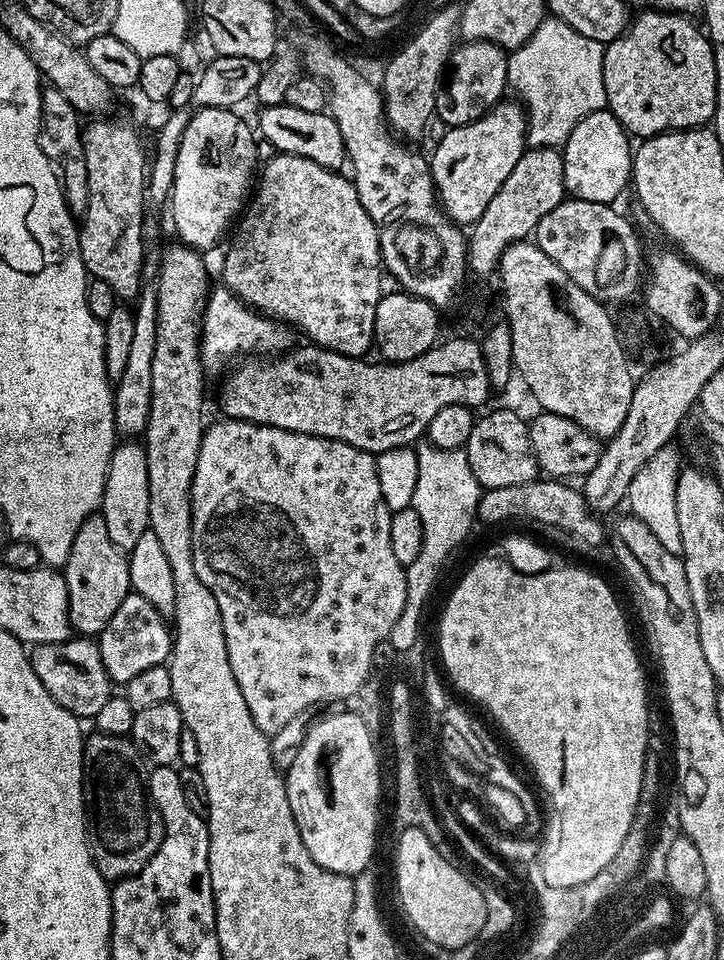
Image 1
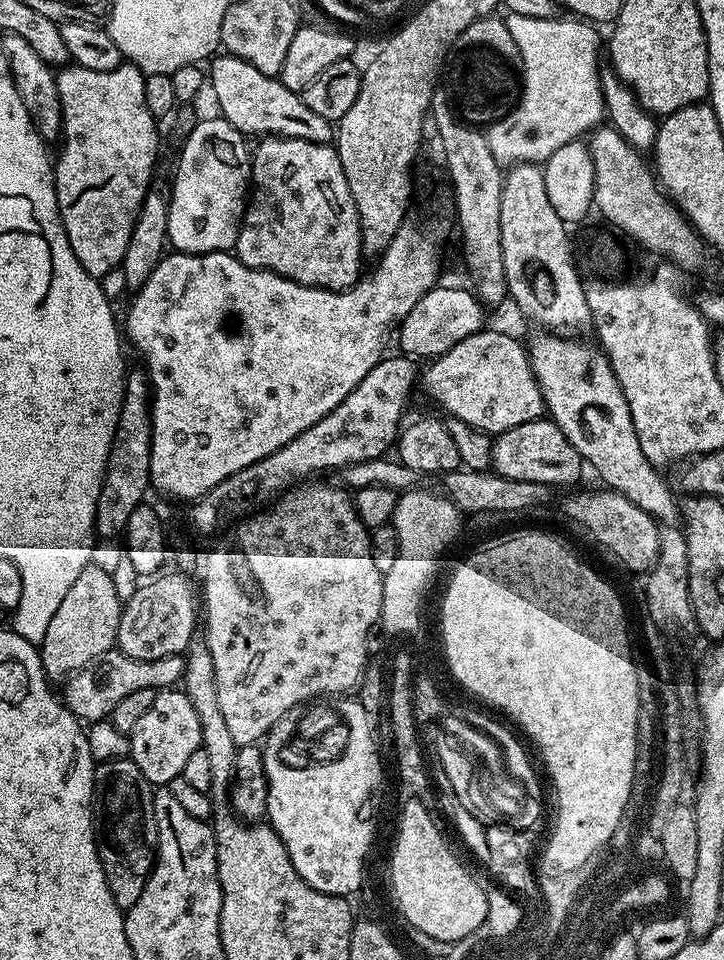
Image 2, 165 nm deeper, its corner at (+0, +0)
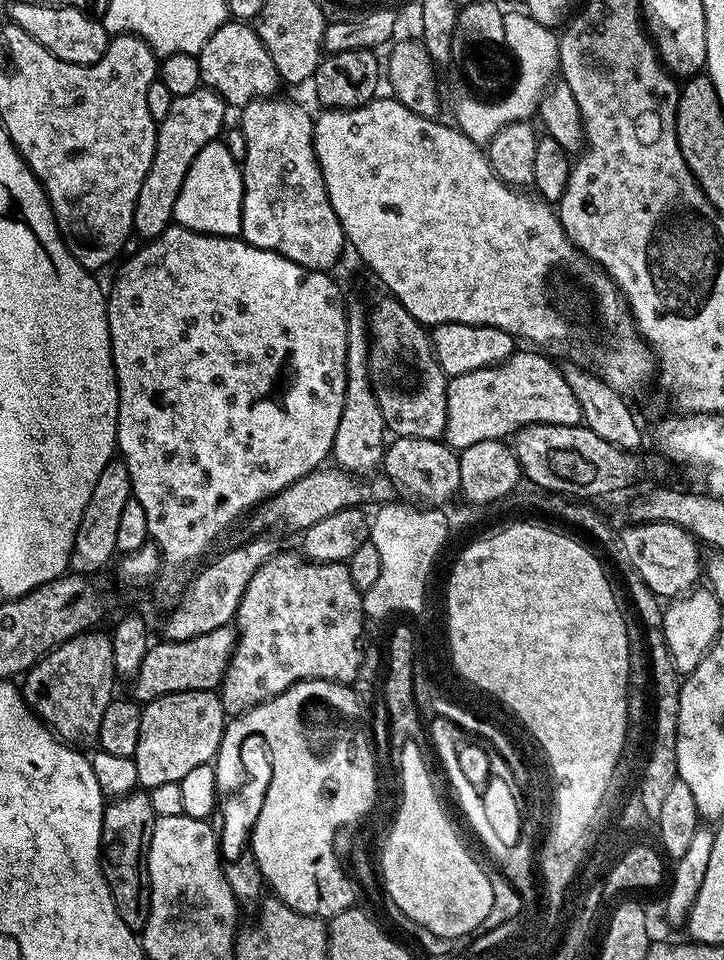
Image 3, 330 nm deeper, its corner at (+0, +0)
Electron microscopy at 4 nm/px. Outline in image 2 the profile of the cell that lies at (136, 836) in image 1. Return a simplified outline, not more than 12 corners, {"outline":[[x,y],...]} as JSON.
{"outline":[[127,760],[92,773],[96,853],[122,910],[156,864],[154,785]]}

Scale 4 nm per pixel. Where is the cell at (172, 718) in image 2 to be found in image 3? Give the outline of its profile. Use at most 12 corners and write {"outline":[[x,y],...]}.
{"outline":[[215,691],[147,701],[134,759],[141,789],[215,761]]}

